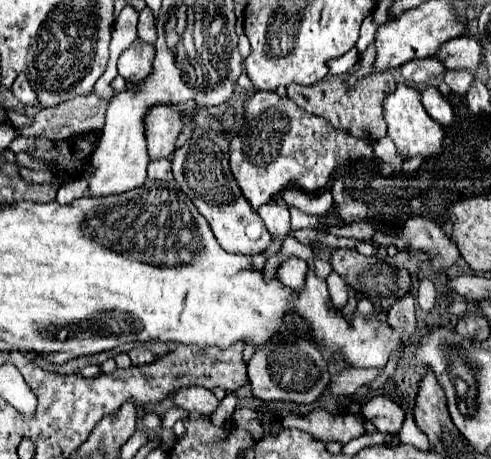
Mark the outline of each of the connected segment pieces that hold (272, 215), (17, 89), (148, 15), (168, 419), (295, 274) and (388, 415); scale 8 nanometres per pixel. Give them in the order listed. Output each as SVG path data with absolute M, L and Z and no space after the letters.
M265 204L257 210L257 214L263 218L267 230L275 238L285 238L289 232L289 208L285 204Z
M19 76L19 78L15 78L15 82L13 82L13 86L11 86L11 92L15 94L15 98L19 100L19 102L23 102L23 104L35 104L37 102L37 94L35 94L35 90L29 86L29 80L27 80L27 76Z
M145 8L141 14L139 14L139 26L137 26L137 36L143 40L143 42L149 42L153 44L157 40L157 30L155 30L155 18L153 18L153 12L149 8Z
M173 407L168 410L162 417L162 425L166 428L173 428L174 424L178 420L182 420L187 417L188 412L178 407Z
M291 256L291 258L281 262L281 266L277 270L277 276L285 286L289 286L293 290L299 290L303 286L303 282L305 282L305 272L307 272L305 260Z
M377 396L369 400L361 412L379 432L387 432L387 434L399 434L407 416L399 404L395 404L385 396Z

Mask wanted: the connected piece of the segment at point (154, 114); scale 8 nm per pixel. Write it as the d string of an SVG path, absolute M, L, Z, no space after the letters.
M153 106L143 122L147 152L151 160L169 158L175 152L175 140L181 134L179 112L167 106Z

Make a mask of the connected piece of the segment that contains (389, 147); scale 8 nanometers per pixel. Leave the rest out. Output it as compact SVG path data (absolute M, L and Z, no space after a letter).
M389 136L381 138L377 144L373 144L373 148L375 148L375 158L381 164L381 174L389 176L389 174L401 172L403 162L407 158L399 156L399 150L395 148L395 144L393 144L393 140Z

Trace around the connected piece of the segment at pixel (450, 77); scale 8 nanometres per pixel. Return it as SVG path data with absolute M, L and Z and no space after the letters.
M447 70L443 74L443 80L455 94L463 96L473 82L473 74L469 70Z

